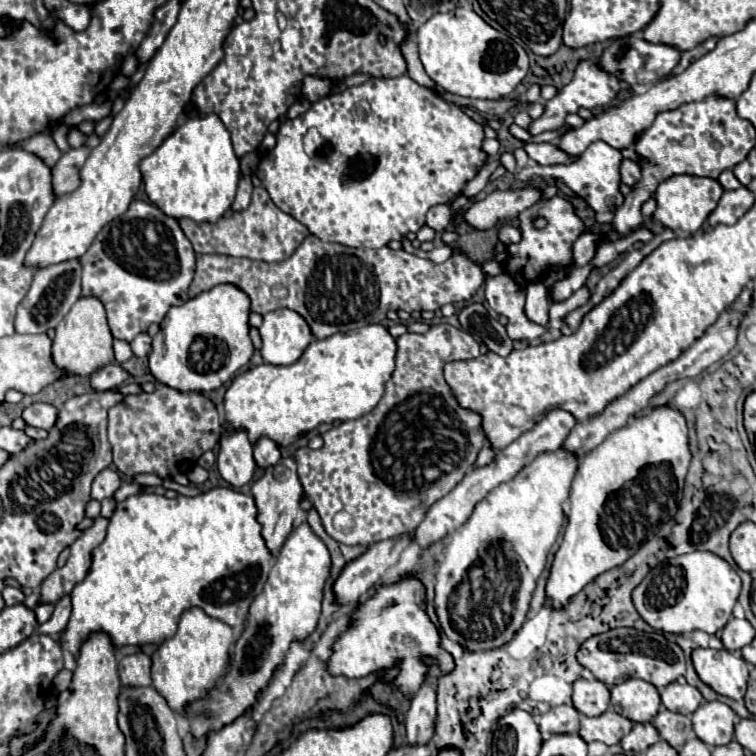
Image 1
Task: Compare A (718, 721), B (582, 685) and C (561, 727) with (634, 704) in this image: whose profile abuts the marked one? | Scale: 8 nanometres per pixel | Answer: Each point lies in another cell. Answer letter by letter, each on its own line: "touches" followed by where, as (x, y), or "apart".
A: apart
B: touches (609, 697)
C: apart

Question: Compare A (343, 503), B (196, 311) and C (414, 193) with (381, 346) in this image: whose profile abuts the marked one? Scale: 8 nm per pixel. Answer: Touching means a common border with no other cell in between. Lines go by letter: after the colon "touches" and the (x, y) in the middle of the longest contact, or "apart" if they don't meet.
A: touches (384, 387)
B: touches (237, 372)
C: apart

